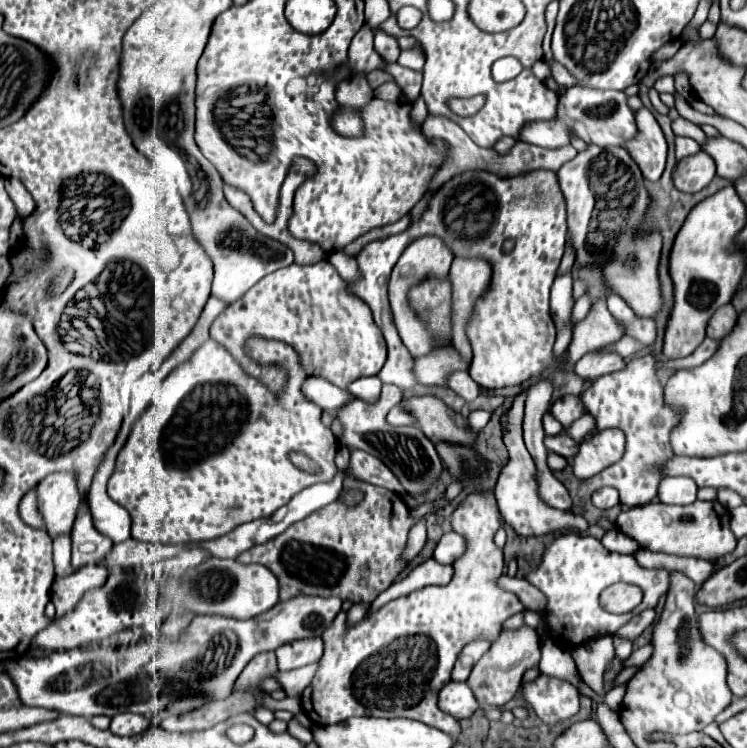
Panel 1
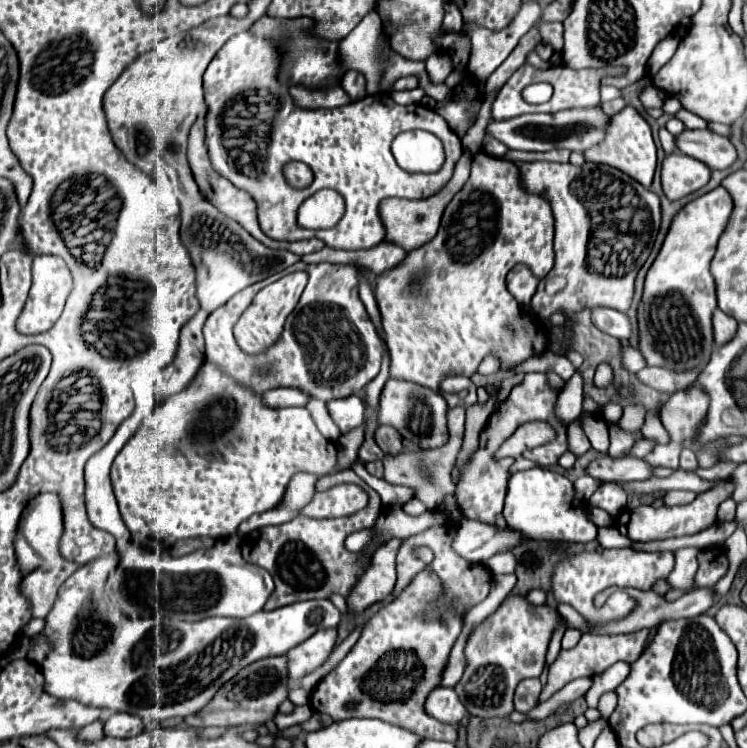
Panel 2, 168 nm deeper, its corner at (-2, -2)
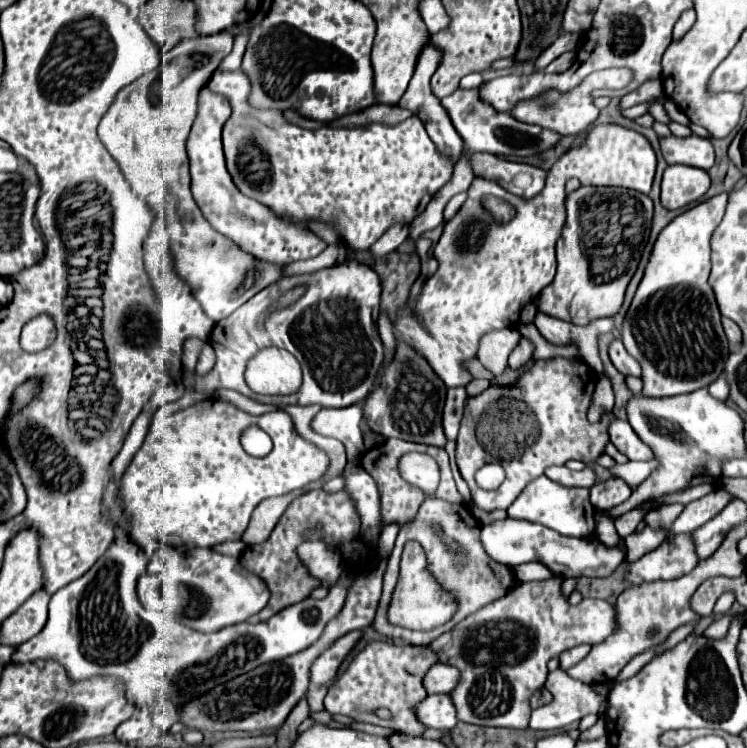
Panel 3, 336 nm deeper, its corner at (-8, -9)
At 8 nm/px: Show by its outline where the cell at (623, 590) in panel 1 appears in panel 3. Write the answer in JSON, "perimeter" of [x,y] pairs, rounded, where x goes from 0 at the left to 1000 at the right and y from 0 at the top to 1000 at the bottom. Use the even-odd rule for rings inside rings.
{"perimeter":[[[747,770],[726,778],[701,778],[576,861],[578,869],[584,866],[589,885],[616,896],[616,912],[602,928],[616,965],[707,973],[712,952],[707,933],[728,917],[734,882],[776,861],[803,861],[825,845],[822,807],[782,799],[774,810],[763,810],[750,794],[750,781],[752,773]]]}

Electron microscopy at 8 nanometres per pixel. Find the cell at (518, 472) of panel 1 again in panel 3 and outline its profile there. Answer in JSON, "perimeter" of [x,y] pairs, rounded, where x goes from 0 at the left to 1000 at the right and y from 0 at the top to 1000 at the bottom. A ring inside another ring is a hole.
{"perimeter":[[[731,636],[712,642],[699,655],[699,660],[691,666],[691,671],[680,679],[680,690],[691,693],[691,695],[718,698],[718,701],[739,706],[750,714],[771,717],[771,719],[790,719],[798,711],[798,679],[790,674],[787,655],[784,652],[758,652],[758,650],[739,644]]]}

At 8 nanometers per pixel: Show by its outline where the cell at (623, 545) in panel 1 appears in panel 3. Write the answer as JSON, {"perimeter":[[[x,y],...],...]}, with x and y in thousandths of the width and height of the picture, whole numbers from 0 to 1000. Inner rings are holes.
{"perimeter":[[[801,684],[798,695],[801,695],[798,719],[801,719],[803,725],[809,725],[811,730],[827,730],[830,717],[827,717],[827,711],[822,709],[822,695],[819,695],[819,693],[814,693],[809,684]]]}

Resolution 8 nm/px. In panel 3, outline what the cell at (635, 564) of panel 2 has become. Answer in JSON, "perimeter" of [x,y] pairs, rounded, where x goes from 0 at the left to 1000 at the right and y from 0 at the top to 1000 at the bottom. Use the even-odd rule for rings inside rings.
{"perimeter":[[[908,714],[905,719],[894,719],[894,725],[878,735],[862,741],[857,749],[841,751],[835,775],[841,783],[878,775],[902,775],[921,767],[932,754],[934,746],[926,741],[926,717]]]}

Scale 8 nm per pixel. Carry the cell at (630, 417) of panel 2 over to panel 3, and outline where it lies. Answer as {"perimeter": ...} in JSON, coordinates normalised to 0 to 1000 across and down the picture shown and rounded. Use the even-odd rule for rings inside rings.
{"perimeter":[[[961,259],[948,265],[916,286],[905,289],[881,316],[870,350],[865,356],[862,372],[851,388],[846,409],[835,425],[833,457],[843,476],[849,476],[859,489],[862,529],[865,532],[894,532],[908,527],[921,527],[945,519],[956,511],[975,481],[975,455],[964,433],[964,417],[956,401],[956,390],[948,380],[950,366],[950,321],[956,307],[969,291],[975,259]]]}

